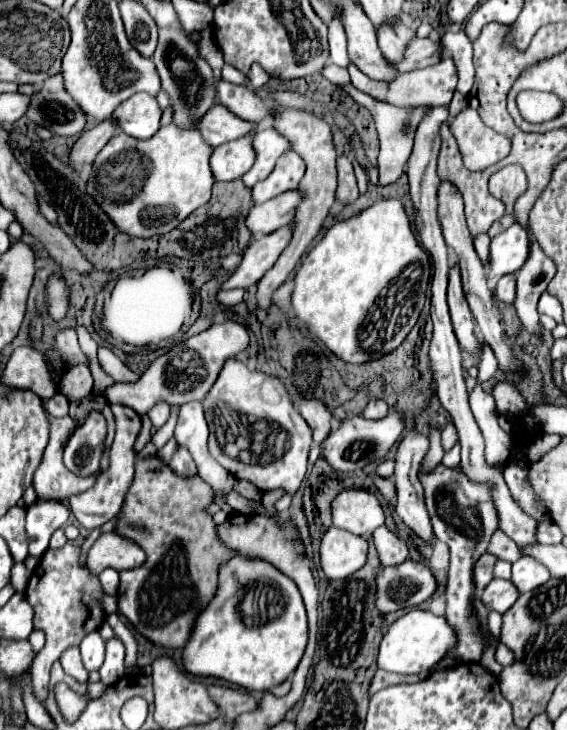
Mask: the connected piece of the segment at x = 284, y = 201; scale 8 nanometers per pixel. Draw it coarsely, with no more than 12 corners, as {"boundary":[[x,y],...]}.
{"boundary":[[300,189],[254,205],[246,219],[254,235],[288,225]]}

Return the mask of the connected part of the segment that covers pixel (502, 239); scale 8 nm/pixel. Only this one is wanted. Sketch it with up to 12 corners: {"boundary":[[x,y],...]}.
{"boundary":[[514,223],[490,243],[490,277],[516,273],[530,235]]}

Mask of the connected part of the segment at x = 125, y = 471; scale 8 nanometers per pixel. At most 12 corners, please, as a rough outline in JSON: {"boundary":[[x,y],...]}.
{"boundary":[[112,405],[110,467],[68,499],[88,531],[120,511],[134,479],[140,417]]}

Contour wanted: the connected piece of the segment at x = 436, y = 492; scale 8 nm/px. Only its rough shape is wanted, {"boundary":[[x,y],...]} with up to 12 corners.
{"boundary":[[420,469],[434,533],[450,547],[448,657],[480,663],[498,639],[474,611],[472,567],[498,529],[488,483]]}

